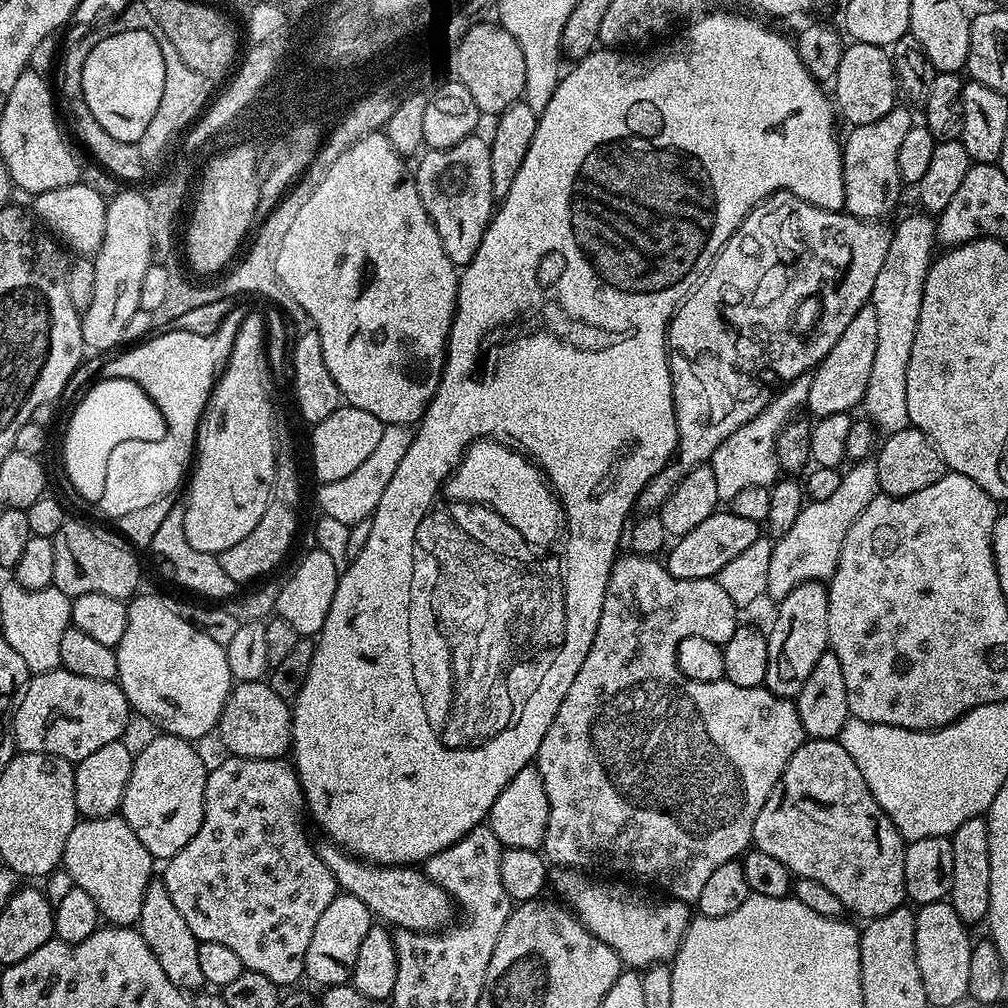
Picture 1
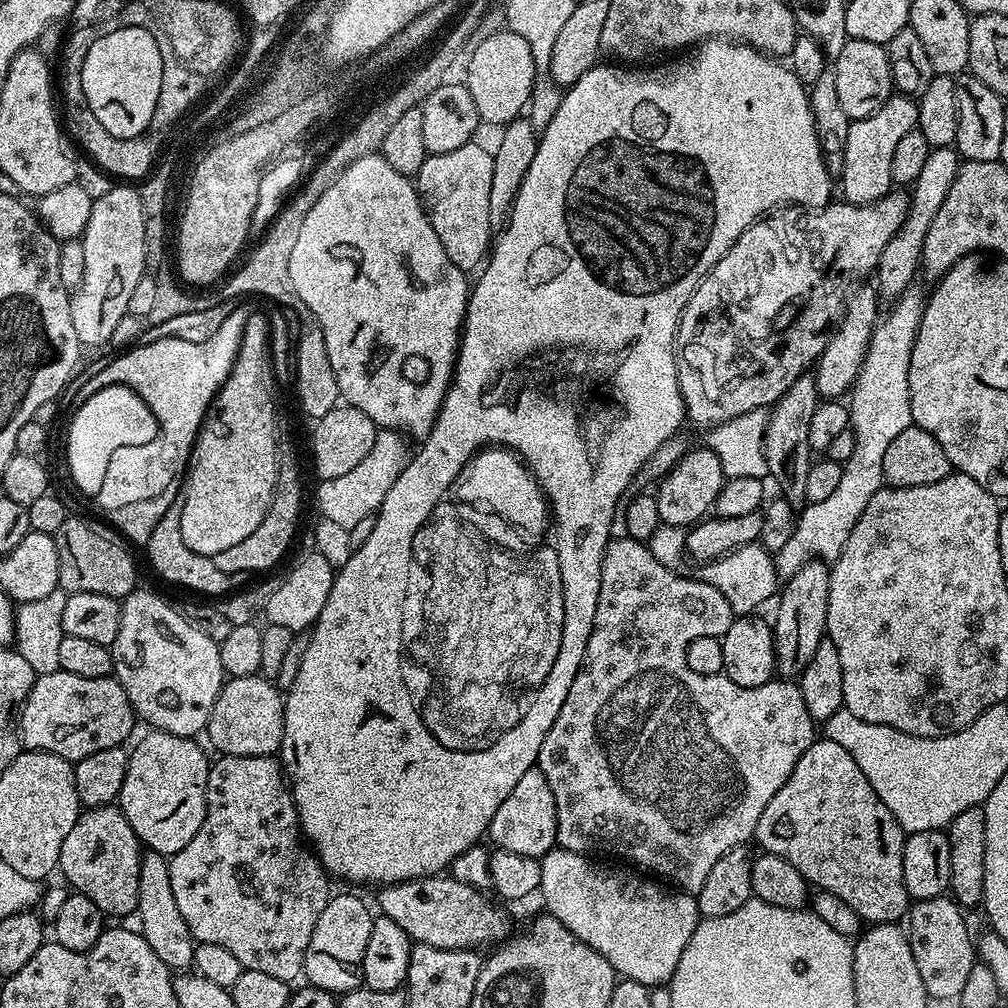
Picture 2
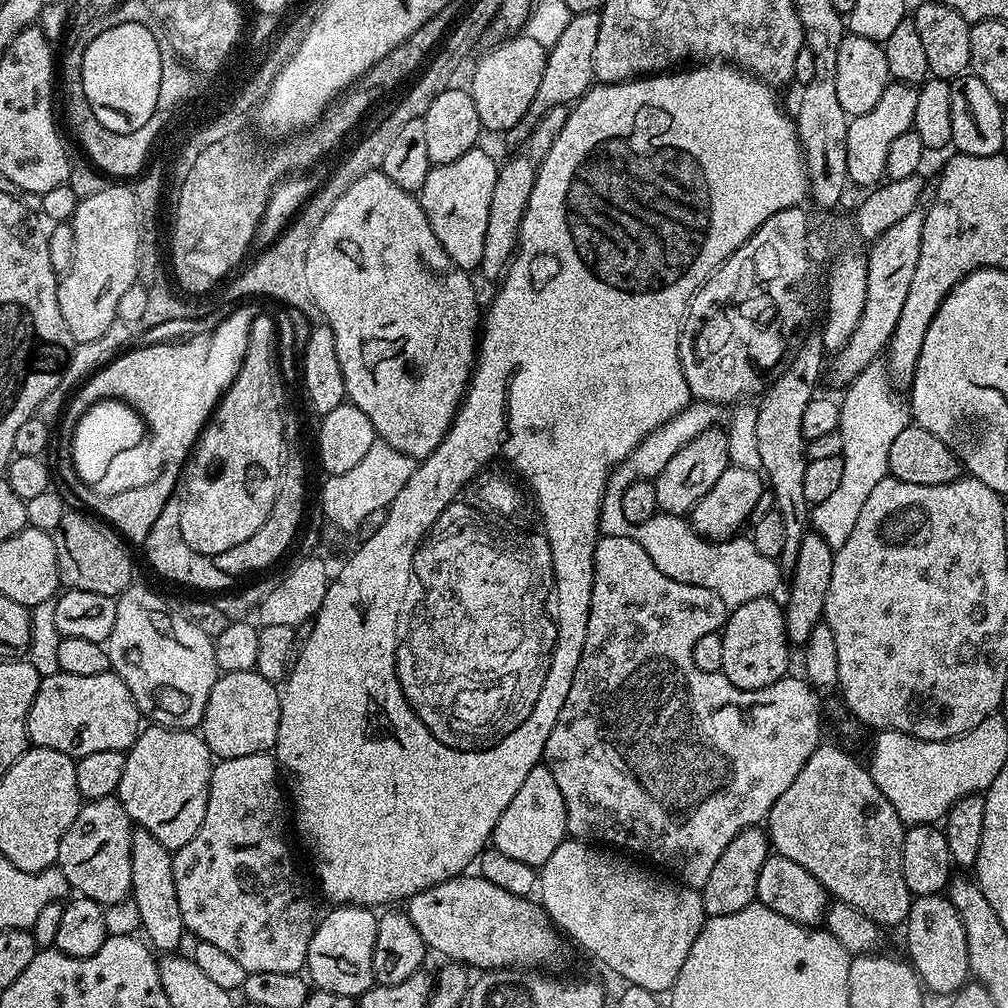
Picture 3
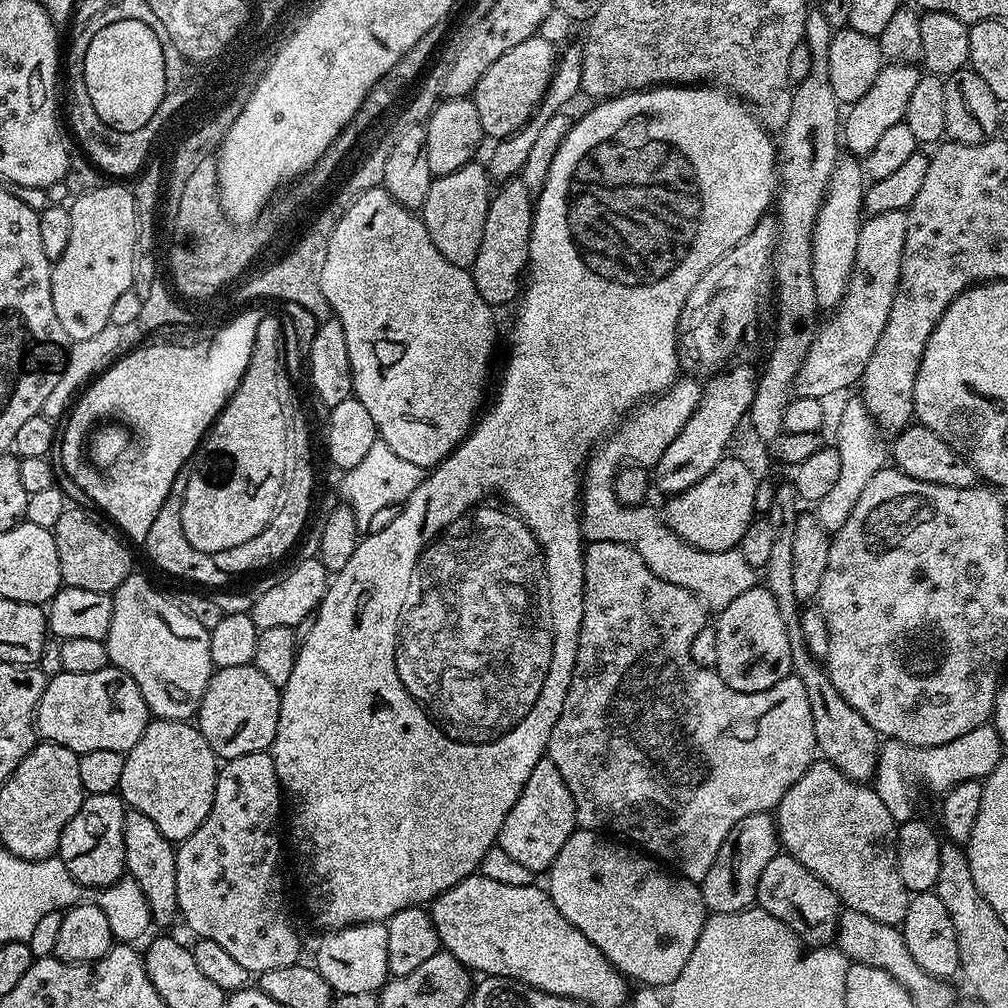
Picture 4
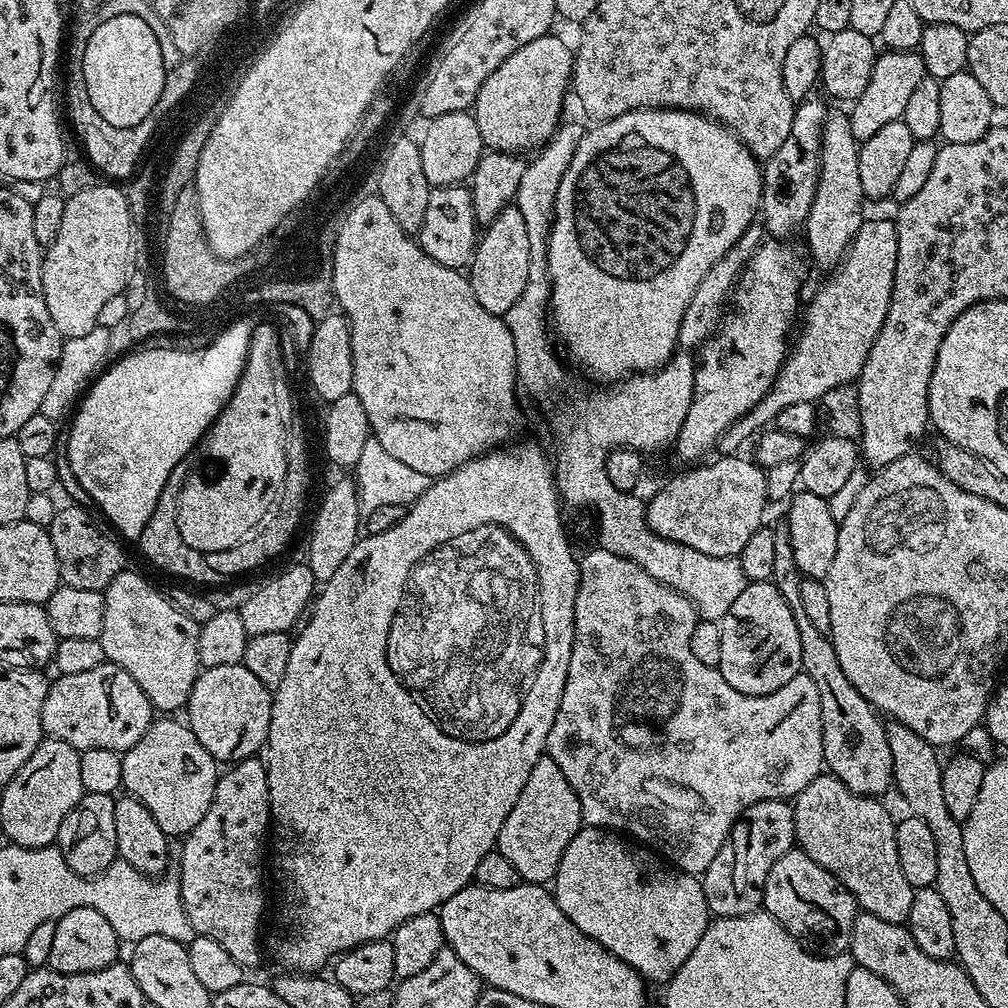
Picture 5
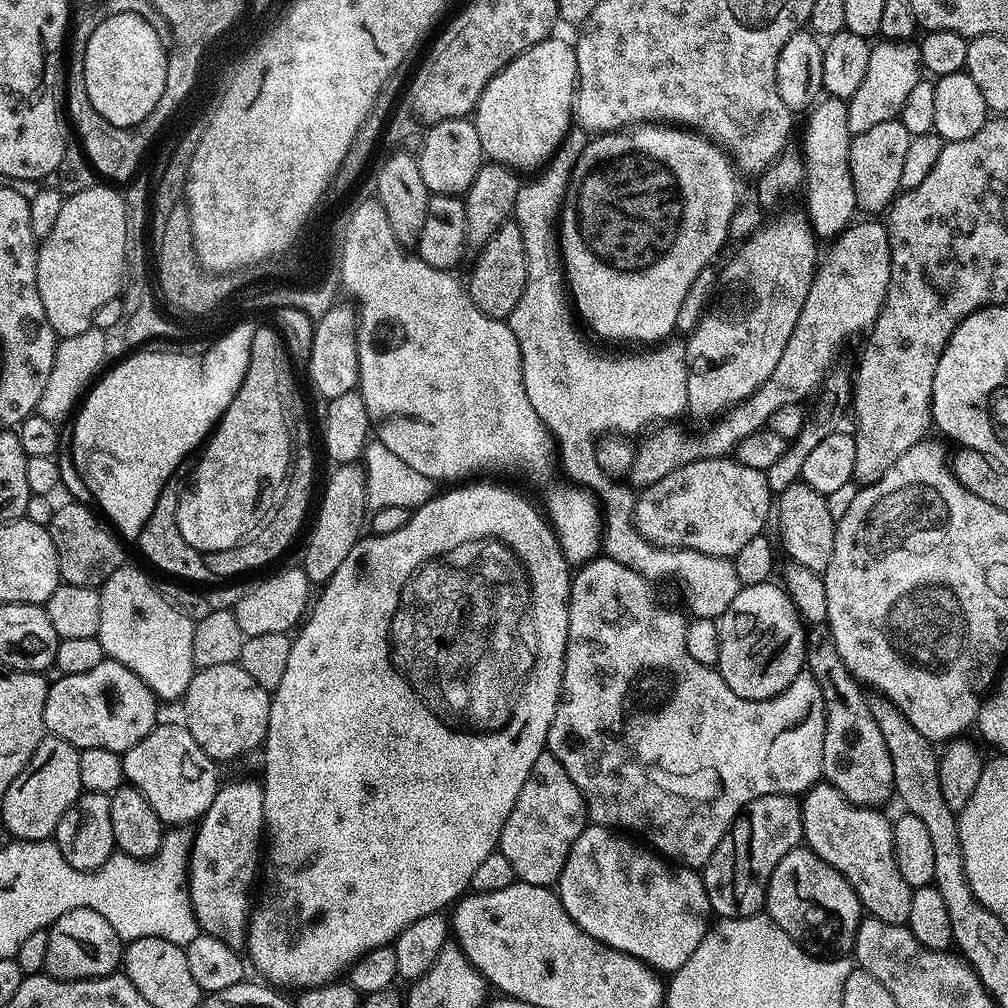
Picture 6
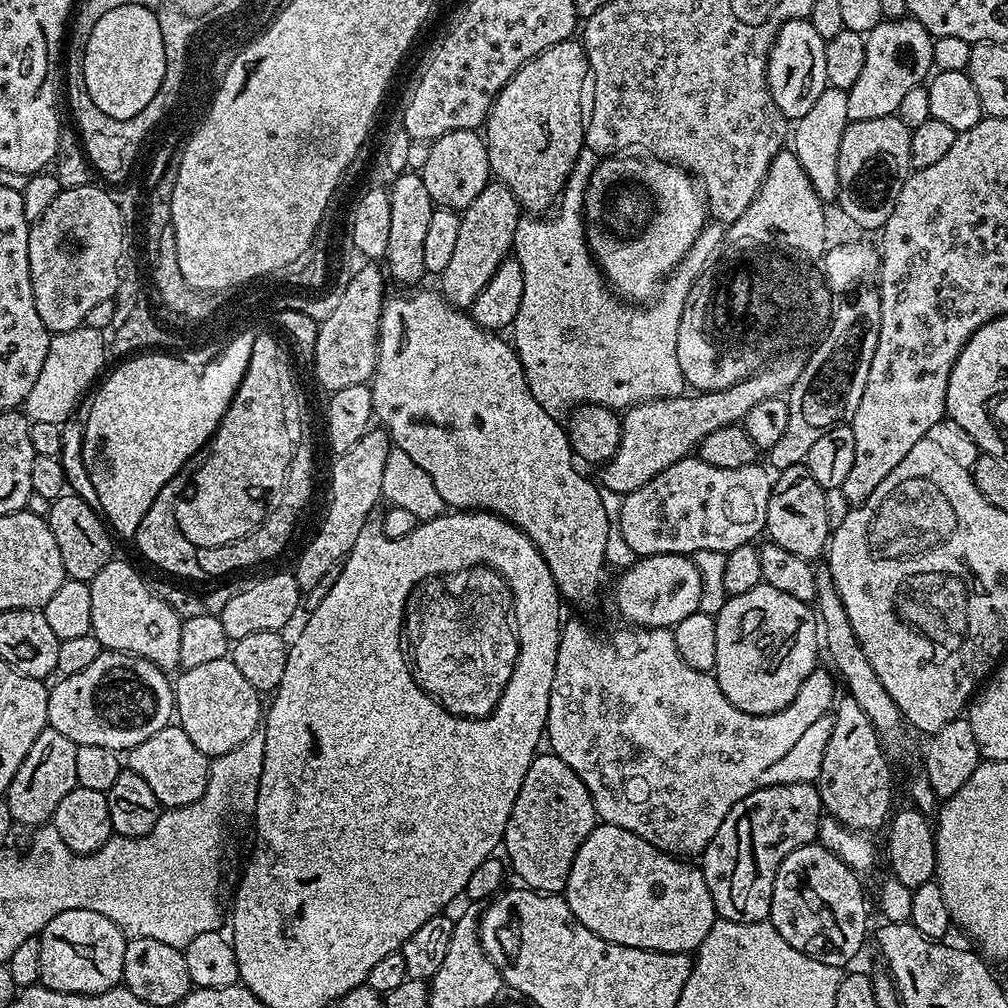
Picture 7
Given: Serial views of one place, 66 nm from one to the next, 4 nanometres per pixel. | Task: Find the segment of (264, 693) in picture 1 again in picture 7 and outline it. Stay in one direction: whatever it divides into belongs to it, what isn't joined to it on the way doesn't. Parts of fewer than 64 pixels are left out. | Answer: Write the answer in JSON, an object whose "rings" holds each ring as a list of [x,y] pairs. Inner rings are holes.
{"rings":[[[231,658],[185,668],[179,674],[174,680],[174,716],[204,756],[215,758],[234,750],[234,746],[242,746],[261,727],[261,693],[246,682]]]}

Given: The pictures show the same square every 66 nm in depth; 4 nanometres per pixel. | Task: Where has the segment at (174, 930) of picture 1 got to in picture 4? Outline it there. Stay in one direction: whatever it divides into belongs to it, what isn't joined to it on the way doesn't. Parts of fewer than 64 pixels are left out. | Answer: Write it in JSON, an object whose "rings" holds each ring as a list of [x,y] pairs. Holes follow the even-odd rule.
{"rings":[[[131,810],[124,813],[124,825],[122,826],[122,838],[124,839],[124,866],[127,875],[142,890],[142,894],[148,903],[148,909],[152,915],[152,924],[168,924],[178,916],[178,886],[176,885],[176,848],[173,841],[167,840],[146,818],[146,814]]]}

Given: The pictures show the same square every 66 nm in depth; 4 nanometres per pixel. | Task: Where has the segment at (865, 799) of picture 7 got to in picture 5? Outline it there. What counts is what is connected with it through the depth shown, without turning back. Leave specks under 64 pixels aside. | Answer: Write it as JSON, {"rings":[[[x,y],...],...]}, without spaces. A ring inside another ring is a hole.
{"rings":[[[786,522],[773,525],[774,574],[772,582],[792,608],[798,634],[802,638],[802,671],[818,686],[822,706],[822,746],[824,747],[824,768],[837,776],[842,786],[849,788],[856,796],[883,797],[887,788],[893,787],[890,742],[886,742],[885,721],[868,699],[846,678],[842,666],[838,666],[838,654],[834,650],[829,633],[818,630],[806,610],[801,606],[801,574],[794,562],[793,546],[790,545],[789,526]]]}

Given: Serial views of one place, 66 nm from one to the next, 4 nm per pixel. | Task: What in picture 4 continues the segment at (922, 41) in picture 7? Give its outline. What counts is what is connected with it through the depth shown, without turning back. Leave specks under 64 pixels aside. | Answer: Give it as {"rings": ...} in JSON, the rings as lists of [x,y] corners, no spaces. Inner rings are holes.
{"rings":[[[885,63],[878,78],[874,78],[872,89],[847,109],[842,120],[842,144],[851,155],[857,158],[867,158],[878,146],[882,136],[895,124],[903,121],[906,106],[914,95],[914,86],[918,86],[922,72],[919,67],[910,64]]]}

